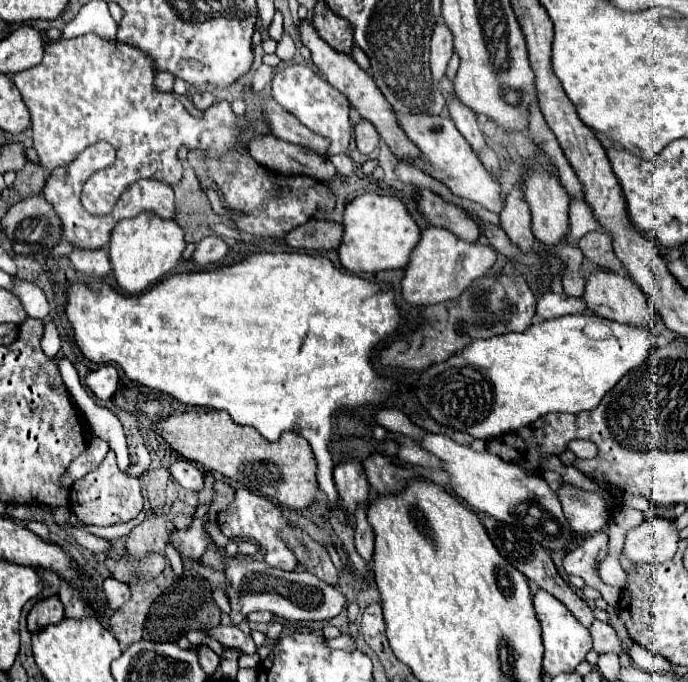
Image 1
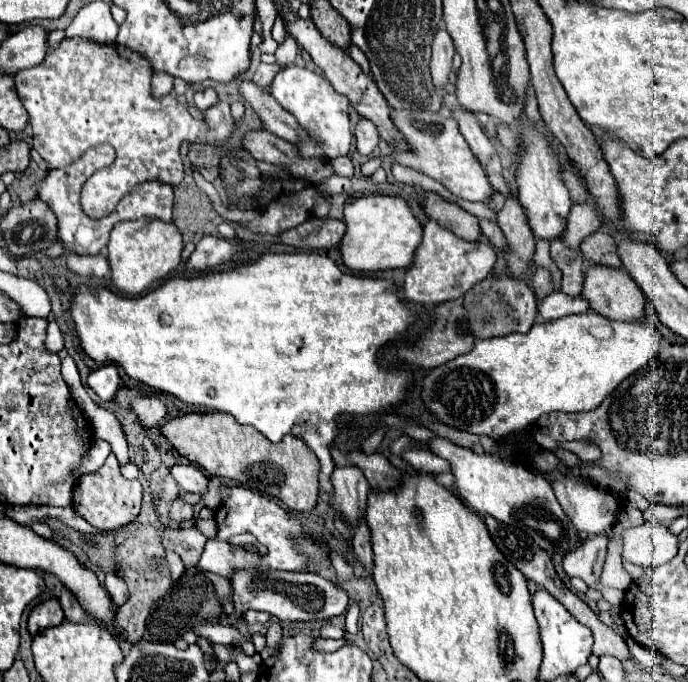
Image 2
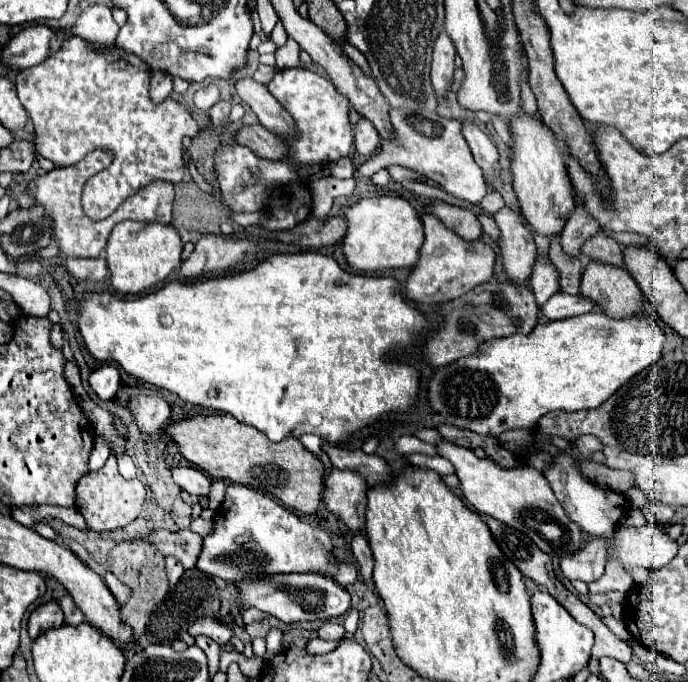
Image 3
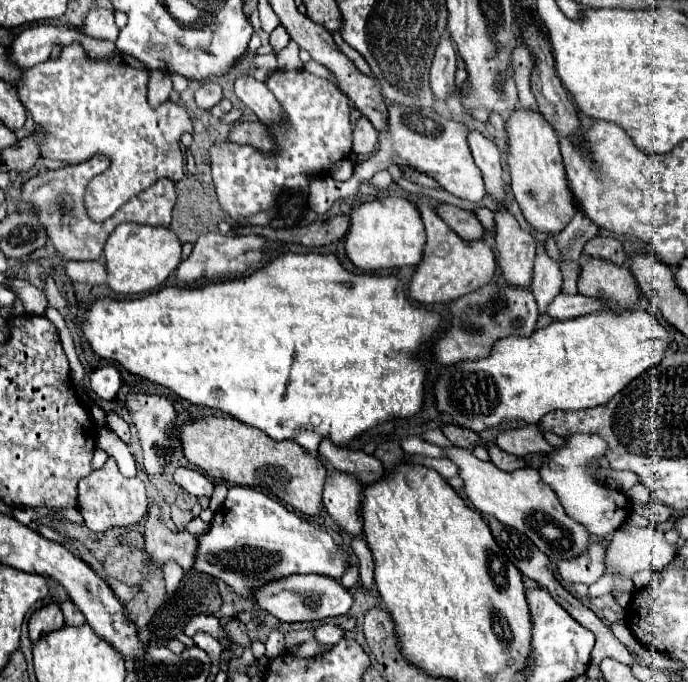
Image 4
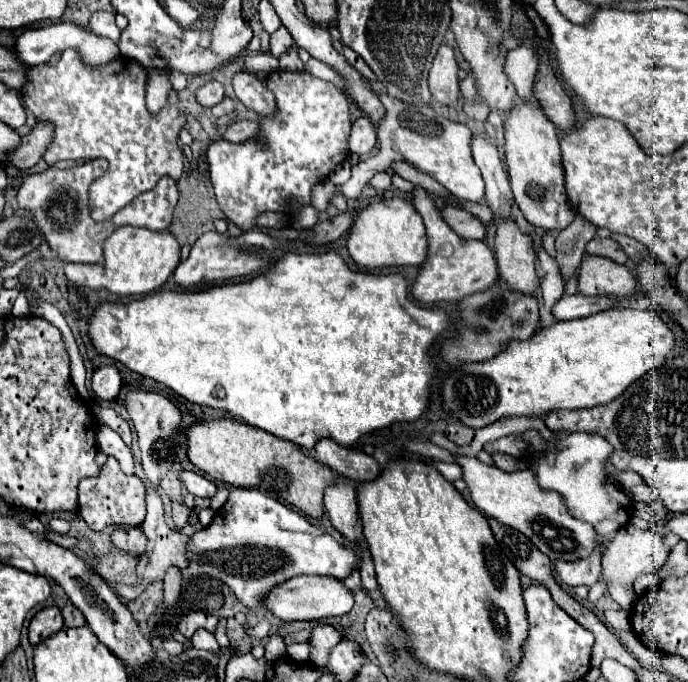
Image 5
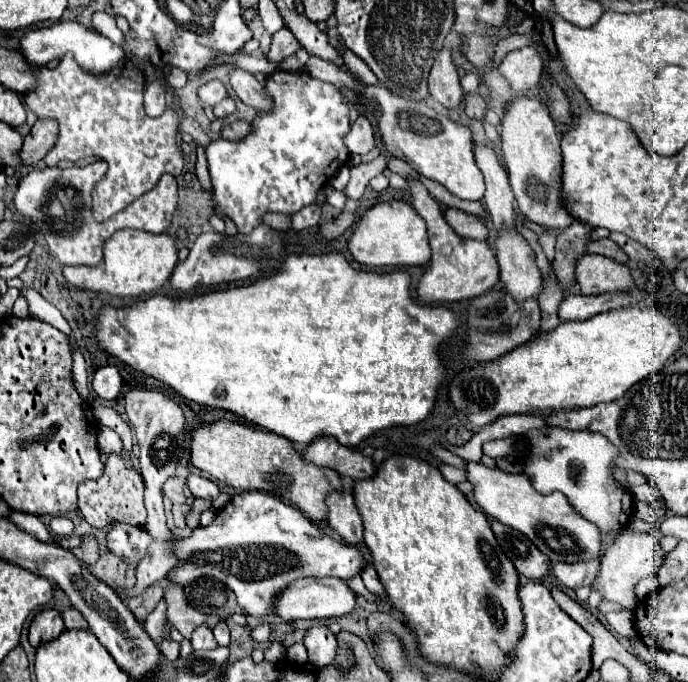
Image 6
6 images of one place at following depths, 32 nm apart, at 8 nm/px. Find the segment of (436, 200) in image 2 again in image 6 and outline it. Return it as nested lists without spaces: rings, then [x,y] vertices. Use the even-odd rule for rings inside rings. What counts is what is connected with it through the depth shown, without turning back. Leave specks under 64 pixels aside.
[[[448,208],[444,212],[446,222],[456,230],[458,236],[462,238],[474,238],[474,240],[486,240],[488,238],[488,228],[484,226],[484,222],[478,216],[466,214],[462,210],[456,208]]]

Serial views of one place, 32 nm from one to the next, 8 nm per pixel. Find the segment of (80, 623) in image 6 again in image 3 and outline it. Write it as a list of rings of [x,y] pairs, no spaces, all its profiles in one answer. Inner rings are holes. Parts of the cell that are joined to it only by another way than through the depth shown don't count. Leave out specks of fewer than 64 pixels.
[[[64,596],[60,602],[60,608],[64,612],[64,622],[66,624],[82,624],[86,618],[80,612],[80,608],[76,608],[76,604],[70,600],[70,596]]]

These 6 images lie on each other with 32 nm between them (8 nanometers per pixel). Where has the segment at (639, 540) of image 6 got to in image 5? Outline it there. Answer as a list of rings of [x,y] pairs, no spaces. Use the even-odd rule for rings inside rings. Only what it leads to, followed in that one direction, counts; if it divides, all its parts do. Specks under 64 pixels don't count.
[[[622,526],[614,540],[606,546],[604,556],[602,556],[602,576],[600,580],[606,584],[606,596],[610,596],[614,602],[618,602],[622,608],[632,608],[636,602],[634,594],[634,580],[642,574],[654,574],[658,572],[666,558],[668,558],[668,548],[662,544],[662,534],[656,530],[638,530],[634,526]]]

